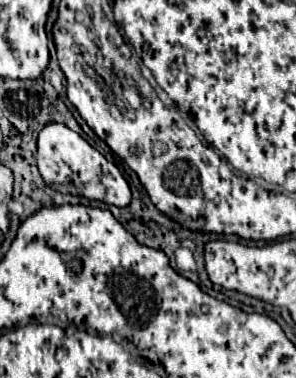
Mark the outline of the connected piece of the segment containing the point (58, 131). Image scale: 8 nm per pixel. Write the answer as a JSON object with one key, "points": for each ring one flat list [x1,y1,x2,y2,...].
{"points":[[51,122,45,124,37,138,37,166,41,172,41,178,45,184,49,184,53,190,79,194,89,200,99,200,113,206,127,206,131,202,131,190,125,182,119,168,103,154,99,154,95,148,91,148,77,132,69,130,65,124]]}

